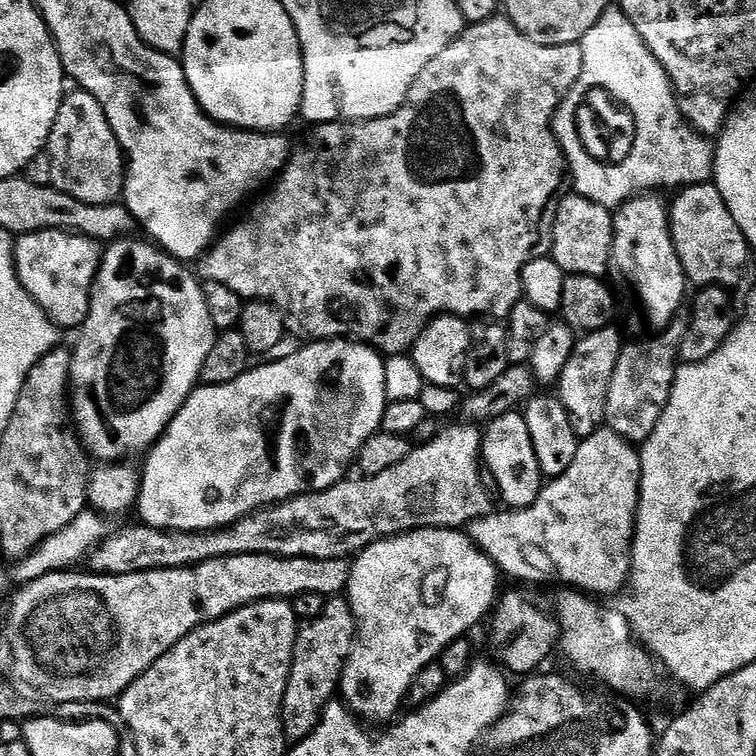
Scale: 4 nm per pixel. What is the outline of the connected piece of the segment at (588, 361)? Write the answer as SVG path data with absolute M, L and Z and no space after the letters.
M616 326L581 335L576 341L574 354L570 354L570 362L566 362L566 370L562 370L558 381L558 395L562 406L566 406L566 414L570 414L574 434L581 438L605 427L606 394L610 390L610 378L614 378L614 366L618 366L618 354L625 343L625 337L620 337Z

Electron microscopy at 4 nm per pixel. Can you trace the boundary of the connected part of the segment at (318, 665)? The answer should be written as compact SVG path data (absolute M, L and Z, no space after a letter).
M325 599L322 614L318 618L301 623L296 634L296 645L292 655L292 673L286 686L286 694L282 702L282 722L284 723L284 739L289 745L301 744L310 734L314 734L316 727L320 725L320 716L324 707L337 695L340 679L344 669L348 667L348 659L352 656L352 650L358 640L358 625L352 607L347 599Z

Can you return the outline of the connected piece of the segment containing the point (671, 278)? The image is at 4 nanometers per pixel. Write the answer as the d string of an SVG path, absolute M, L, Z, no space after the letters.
M643 193L621 204L613 213L612 265L634 302L641 302L649 322L668 327L677 319L688 283L669 232L668 206L655 193Z

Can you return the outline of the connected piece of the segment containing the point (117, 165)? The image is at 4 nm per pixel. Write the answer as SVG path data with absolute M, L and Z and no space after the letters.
M72 90L67 93L58 110L58 118L54 118L54 126L50 130L50 138L46 151L50 158L50 166L54 166L52 187L70 194L70 198L78 198L78 202L87 204L114 204L123 197L126 179L126 157L110 122L106 118L106 110L89 92Z

